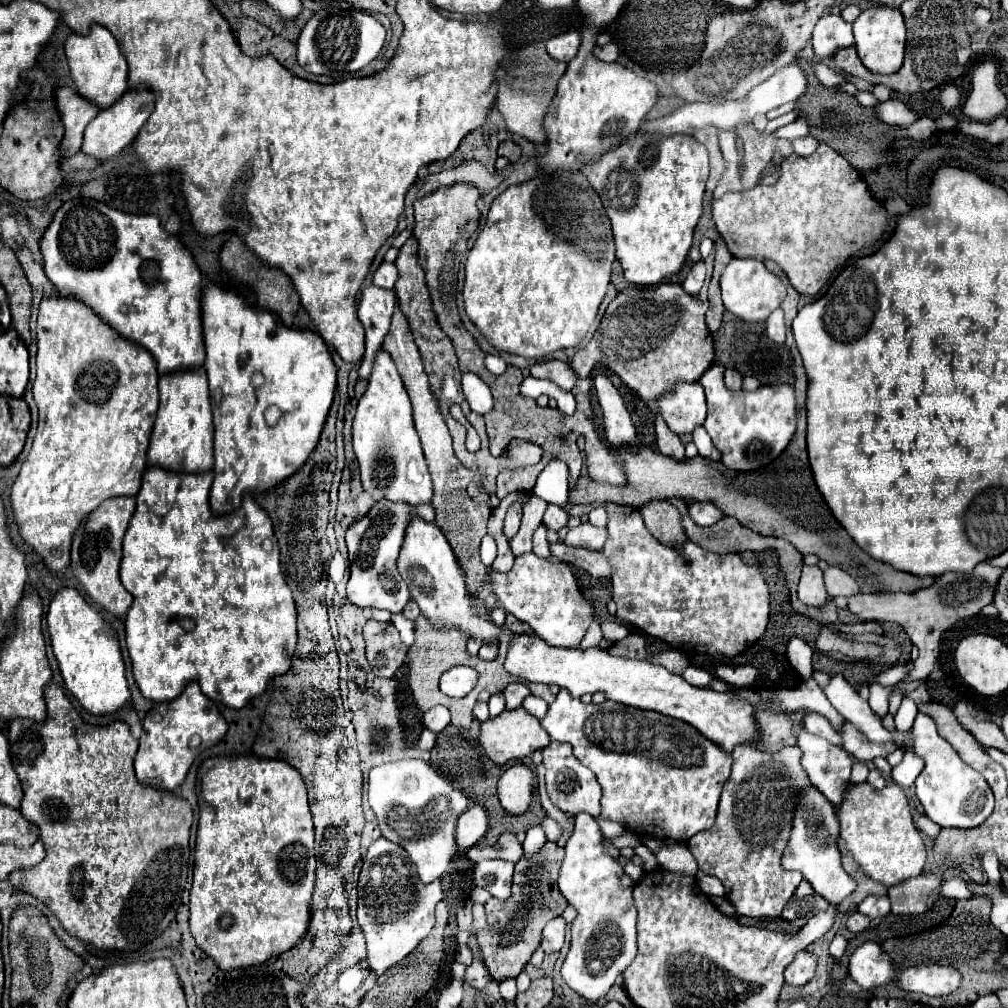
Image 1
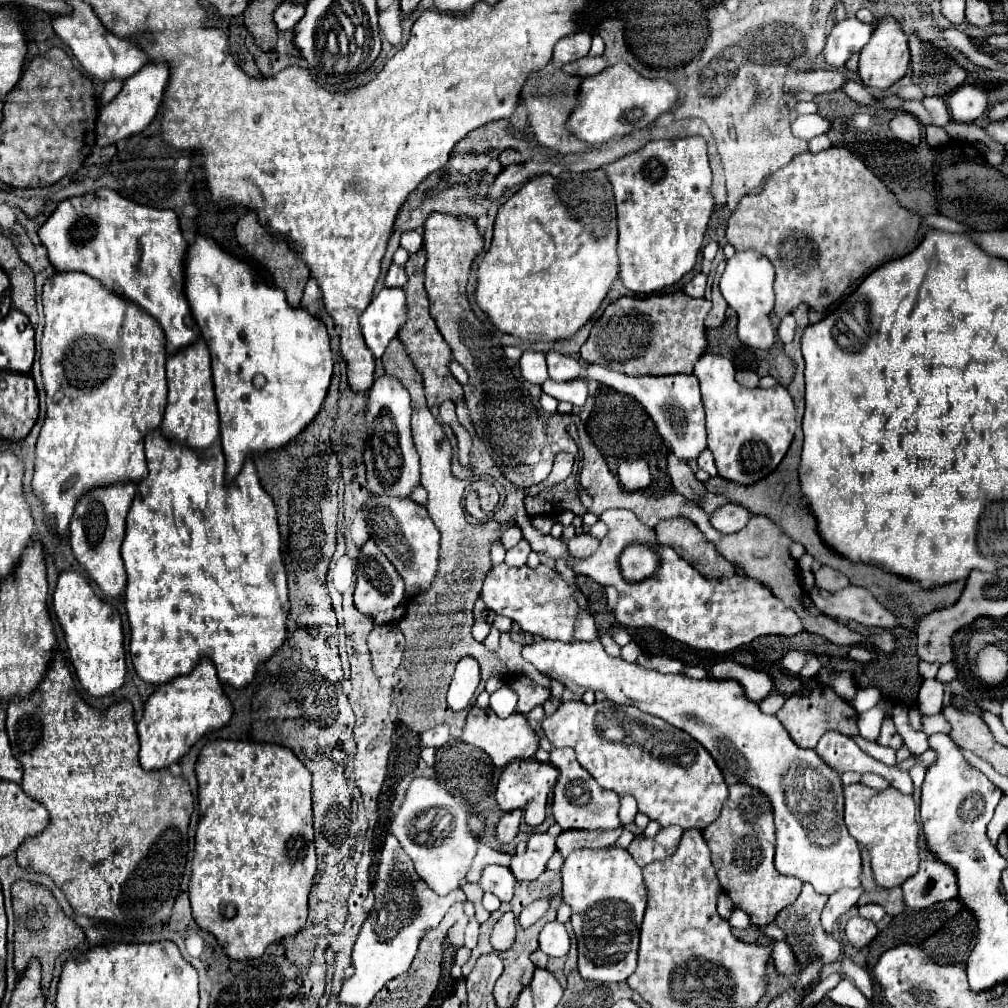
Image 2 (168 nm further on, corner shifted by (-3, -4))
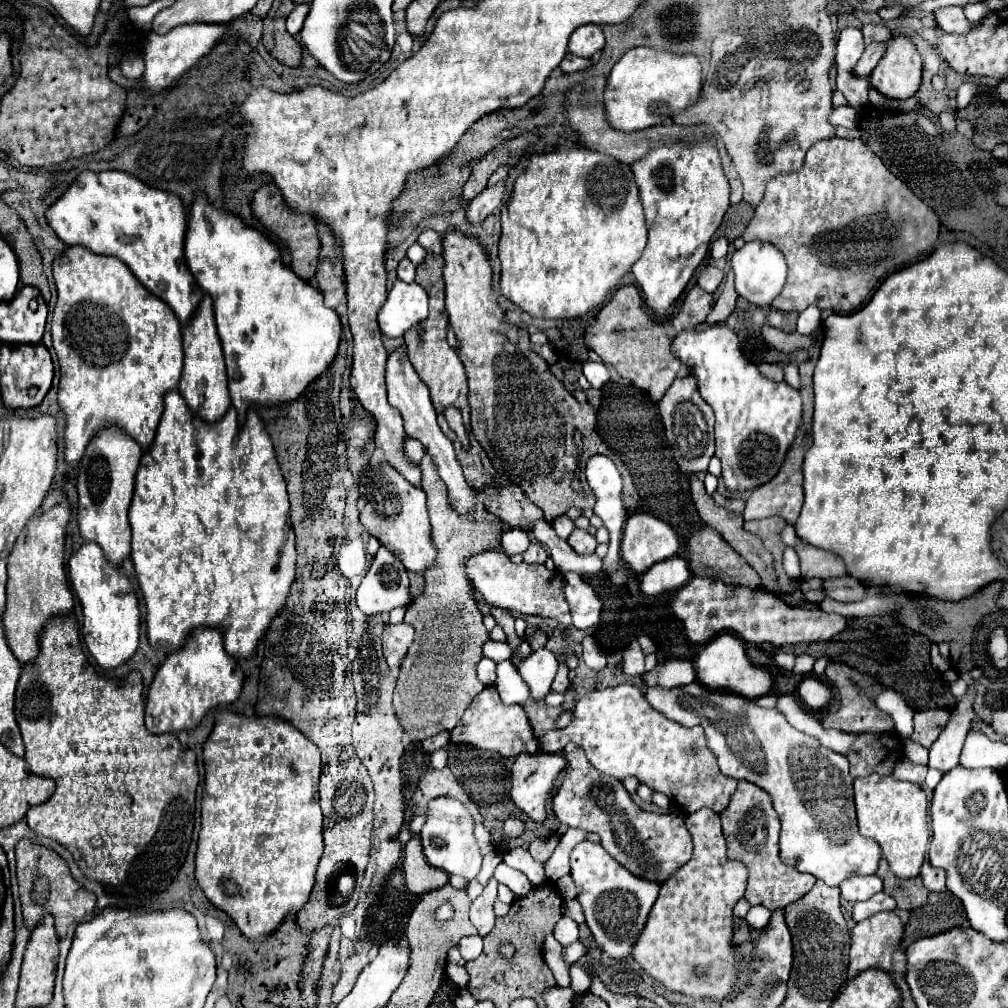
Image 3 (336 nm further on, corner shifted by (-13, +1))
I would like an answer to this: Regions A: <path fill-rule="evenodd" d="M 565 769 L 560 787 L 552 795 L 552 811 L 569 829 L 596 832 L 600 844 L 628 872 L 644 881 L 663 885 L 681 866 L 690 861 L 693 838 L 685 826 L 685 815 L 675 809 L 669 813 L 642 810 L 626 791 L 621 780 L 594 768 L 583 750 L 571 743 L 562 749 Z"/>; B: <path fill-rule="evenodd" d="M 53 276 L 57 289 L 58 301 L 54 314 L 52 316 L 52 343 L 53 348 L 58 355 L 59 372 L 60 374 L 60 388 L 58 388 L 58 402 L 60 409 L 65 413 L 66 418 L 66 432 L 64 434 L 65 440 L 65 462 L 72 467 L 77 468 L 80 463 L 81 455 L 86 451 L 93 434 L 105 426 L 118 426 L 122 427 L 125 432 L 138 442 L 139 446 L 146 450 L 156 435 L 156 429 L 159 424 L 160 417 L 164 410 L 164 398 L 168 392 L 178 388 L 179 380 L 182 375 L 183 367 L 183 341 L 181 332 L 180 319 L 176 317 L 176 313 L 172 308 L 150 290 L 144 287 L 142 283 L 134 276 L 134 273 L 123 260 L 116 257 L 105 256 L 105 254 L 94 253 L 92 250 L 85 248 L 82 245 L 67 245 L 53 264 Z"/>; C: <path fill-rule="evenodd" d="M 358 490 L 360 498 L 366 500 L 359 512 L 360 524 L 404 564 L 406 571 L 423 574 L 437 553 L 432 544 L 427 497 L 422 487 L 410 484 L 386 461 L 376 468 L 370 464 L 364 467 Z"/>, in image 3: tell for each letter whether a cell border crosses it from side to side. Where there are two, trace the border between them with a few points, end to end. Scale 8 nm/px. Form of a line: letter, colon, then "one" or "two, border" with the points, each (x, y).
A: one
B: one
C: one

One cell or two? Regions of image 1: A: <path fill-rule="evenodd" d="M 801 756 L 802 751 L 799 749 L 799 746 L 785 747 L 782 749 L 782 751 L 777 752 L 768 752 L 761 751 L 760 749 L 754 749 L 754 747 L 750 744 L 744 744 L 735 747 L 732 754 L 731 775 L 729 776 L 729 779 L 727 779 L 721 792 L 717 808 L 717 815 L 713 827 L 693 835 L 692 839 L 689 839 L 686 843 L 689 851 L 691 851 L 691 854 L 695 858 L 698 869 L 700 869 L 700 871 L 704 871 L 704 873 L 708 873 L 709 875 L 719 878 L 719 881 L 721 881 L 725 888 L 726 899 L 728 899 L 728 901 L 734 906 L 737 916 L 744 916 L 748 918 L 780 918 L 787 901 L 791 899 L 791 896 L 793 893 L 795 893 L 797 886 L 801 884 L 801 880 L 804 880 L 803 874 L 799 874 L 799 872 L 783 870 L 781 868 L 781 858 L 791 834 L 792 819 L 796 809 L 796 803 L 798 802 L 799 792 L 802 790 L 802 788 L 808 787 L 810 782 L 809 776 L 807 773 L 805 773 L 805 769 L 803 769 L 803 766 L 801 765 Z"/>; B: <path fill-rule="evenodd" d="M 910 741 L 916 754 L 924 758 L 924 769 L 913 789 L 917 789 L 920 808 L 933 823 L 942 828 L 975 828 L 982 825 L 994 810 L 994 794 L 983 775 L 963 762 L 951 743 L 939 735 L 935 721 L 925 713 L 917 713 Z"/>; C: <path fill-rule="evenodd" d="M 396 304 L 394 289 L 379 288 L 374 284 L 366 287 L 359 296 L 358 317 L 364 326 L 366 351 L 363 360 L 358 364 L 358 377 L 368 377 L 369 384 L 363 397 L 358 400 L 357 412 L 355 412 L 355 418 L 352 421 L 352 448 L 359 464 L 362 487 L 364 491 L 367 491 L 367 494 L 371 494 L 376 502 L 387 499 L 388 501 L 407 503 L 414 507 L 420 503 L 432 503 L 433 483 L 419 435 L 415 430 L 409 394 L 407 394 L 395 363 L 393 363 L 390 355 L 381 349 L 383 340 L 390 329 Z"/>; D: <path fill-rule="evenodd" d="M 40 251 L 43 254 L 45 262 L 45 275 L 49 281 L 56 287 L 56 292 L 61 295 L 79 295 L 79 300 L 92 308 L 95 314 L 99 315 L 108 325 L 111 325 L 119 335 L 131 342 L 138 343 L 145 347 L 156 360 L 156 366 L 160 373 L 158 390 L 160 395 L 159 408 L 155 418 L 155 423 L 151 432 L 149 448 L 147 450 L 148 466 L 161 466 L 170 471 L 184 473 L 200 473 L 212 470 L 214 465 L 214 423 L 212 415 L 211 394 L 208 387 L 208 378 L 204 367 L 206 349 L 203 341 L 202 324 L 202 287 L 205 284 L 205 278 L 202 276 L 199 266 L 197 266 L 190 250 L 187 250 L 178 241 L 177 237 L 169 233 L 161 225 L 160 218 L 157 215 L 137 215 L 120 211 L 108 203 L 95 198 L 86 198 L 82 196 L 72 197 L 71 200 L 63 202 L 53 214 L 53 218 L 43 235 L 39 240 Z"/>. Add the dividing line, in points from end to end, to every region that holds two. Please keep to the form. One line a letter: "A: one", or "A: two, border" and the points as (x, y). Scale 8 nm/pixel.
A: one
B: one
C: two, border (381, 349), (374, 356), (368, 378)
D: two, border (201, 366), (172, 370), (160, 376)

